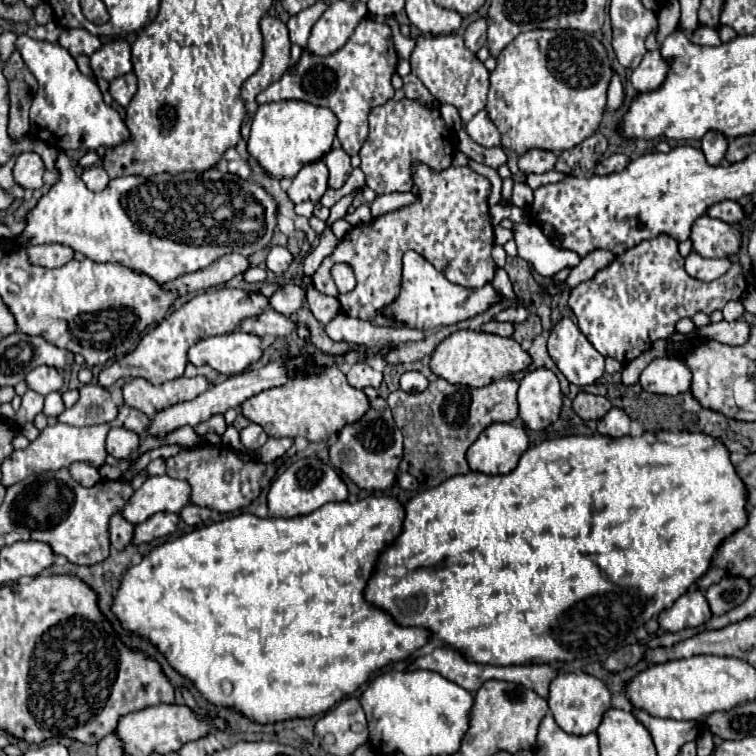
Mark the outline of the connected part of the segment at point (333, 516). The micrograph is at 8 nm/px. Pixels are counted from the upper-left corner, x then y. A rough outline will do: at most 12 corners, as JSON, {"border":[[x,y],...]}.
{"border":[[404,506],[238,514],[112,612],[214,706],[324,714],[430,638],[364,600]]}

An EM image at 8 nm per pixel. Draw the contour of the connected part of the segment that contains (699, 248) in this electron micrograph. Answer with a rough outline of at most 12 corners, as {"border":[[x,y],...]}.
{"border":[[702,214],[690,236],[704,258],[738,252],[742,234]]}

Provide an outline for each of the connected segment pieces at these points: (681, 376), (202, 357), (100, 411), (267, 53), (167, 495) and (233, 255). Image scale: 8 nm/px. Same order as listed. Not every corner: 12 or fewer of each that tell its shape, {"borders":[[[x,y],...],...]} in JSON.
{"borders":[[[656,358],[640,374],[652,394],[676,396],[692,374],[678,358]],[[230,332],[188,350],[196,366],[232,376],[262,358],[262,338]],[[80,386],[80,400],[58,420],[92,426],[114,420],[118,406],[106,388]],[[274,16],[260,20],[264,58],[244,82],[242,100],[280,80],[290,66],[288,28]],[[148,476],[122,516],[140,524],[156,512],[180,512],[190,484]],[[230,252],[208,268],[184,274],[164,288],[180,294],[206,290],[242,274],[250,260]]]}

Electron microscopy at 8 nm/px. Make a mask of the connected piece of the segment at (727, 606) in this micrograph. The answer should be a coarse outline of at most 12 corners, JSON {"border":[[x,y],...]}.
{"border":[[724,576],[706,590],[714,616],[730,612],[750,594],[744,578]]}

